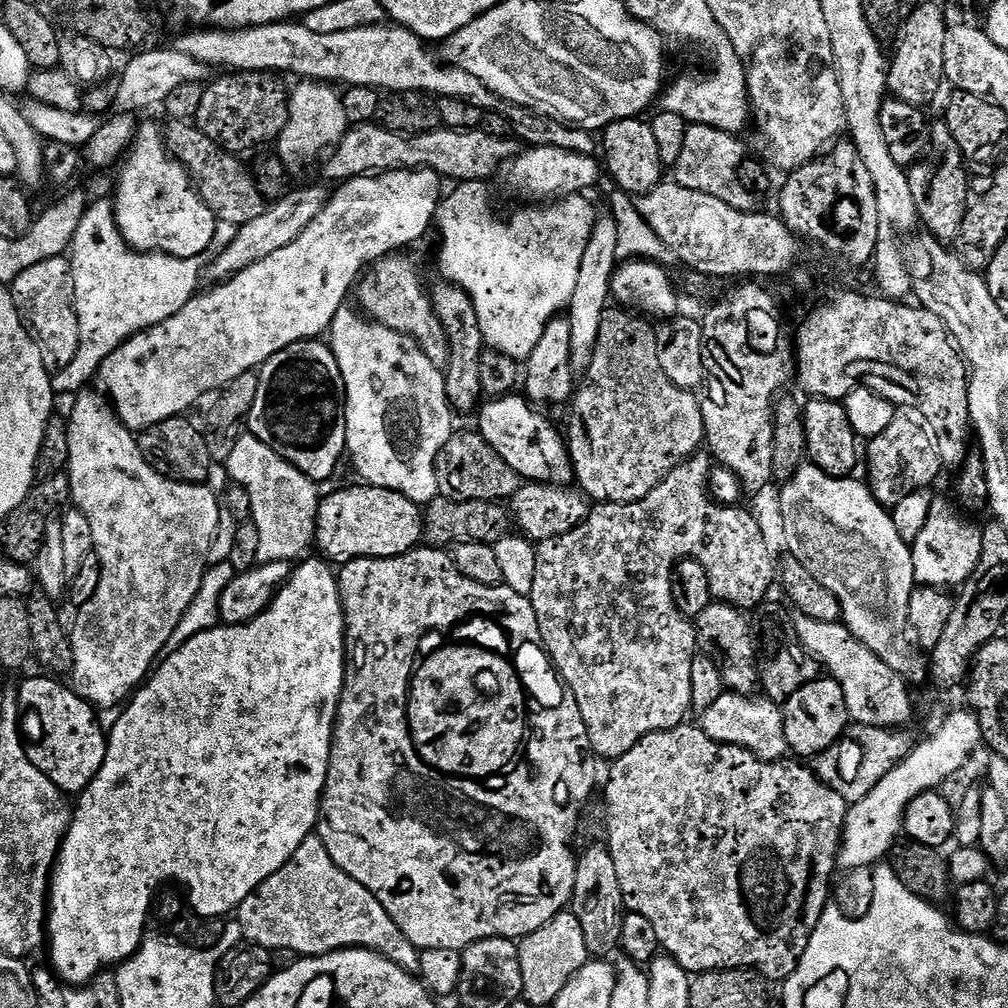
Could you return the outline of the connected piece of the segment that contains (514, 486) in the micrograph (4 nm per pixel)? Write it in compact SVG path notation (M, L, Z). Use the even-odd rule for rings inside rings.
M472 430L465 436L453 435L436 462L440 492L449 500L491 500L508 502L522 487L522 478L492 447Z

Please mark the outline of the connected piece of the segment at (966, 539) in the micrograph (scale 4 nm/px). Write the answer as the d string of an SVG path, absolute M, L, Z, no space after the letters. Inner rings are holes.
M933 497L926 524L910 546L915 581L922 586L937 588L965 585L979 567L982 540L981 527L968 522L950 501Z

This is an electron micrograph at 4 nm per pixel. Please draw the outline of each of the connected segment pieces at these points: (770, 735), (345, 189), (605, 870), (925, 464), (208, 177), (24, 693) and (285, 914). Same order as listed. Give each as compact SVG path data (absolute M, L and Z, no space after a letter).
M725 690L712 706L707 708L706 711L699 713L698 727L700 727L707 736L714 738L718 742L742 746L763 760L779 760L789 751L786 734L784 733L784 713L781 705L777 703L777 701L767 698L755 700L756 698L757 697L752 694L741 694Z
M400 168L396 172L381 172L370 176L355 176L352 180L343 181L339 185L337 192L333 191L328 198L328 204L320 211L318 218L314 218L310 222L310 226L306 226L306 230L302 230L302 234L298 234L298 238L294 238L294 242L290 242L290 246L282 246L282 250L277 250L274 254L270 254L270 258L266 258L262 263L250 266L246 270L242 270L236 276L230 277L228 280L217 283L213 292L201 291L192 297L192 301L186 306L182 306L182 310L178 310L178 314L174 314L170 318L166 318L166 322L162 322L153 328L147 328L145 332L140 332L136 336L132 336L118 350L114 350L114 354L110 354L110 358L104 360L98 373L99 383L104 383L103 391L106 393L111 405L116 410L117 416L127 426L132 429L133 433L139 434L145 428L154 426L158 422L166 422L175 416L184 416L188 411L199 402L203 396L219 393L221 390L233 384L238 378L242 378L242 374L247 372L256 372L260 370L267 360L272 360L276 355L287 353L289 349L300 343L301 340L314 340L323 337L325 333L331 329L341 307L348 300L348 291L353 291L354 285L361 279L362 273L369 266L378 260L384 259L399 253L402 248L408 248L411 244L416 244L428 232L428 227L433 227L436 211L440 208L442 199L442 191L440 192L440 184L442 178L436 172L431 172L428 168Z
M605 843L594 844L581 851L576 864L575 890L570 910L578 918L586 948L591 957L606 956L617 951L620 943L624 899L618 874L615 873L613 856L609 854Z
M900 410L886 430L870 440L867 483L876 501L892 506L910 492L927 489L942 471L938 445L927 427L927 420L918 411Z
M171 121L166 130L166 143L176 159L186 165L196 181L200 196L210 206L217 219L224 225L241 228L264 214L268 202L257 188L255 175L239 161L235 153L218 146L213 139L202 134L200 128L187 121Z
M40 674L44 676L32 676L18 691L18 699L20 702L20 731L23 735L25 745L28 749L28 757L30 762L34 762L34 766L38 766L38 770L42 770L42 774L46 774L50 778L50 782L54 782L60 787L61 792L65 794L79 794L90 786L90 782L98 774L98 770L102 770L102 762L106 758L106 750L108 749L108 738L105 729L98 719L98 712L88 701L76 695L75 691L67 683L59 684L59 679L53 678L48 674Z
M313 834L302 842L294 854L294 858L278 874L266 878L254 894L250 894L240 903L238 909L238 923L244 931L244 940L249 945L275 950L280 952L297 952L295 955L300 958L309 956L325 956L331 952L337 952L343 948L372 948L375 952L381 952L386 958L390 958L398 966L402 966L413 974L420 971L421 949L416 948L398 930L394 918L386 914L382 902L362 882L350 878L334 862L334 858L328 853L319 835Z

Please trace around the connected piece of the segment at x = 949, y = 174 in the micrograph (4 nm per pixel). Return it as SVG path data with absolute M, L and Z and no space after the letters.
M959 151L944 152L937 164L913 164L908 172L910 194L914 194L918 220L927 231L941 242L955 241L960 234L964 215L968 213L970 179L964 173L965 157Z

